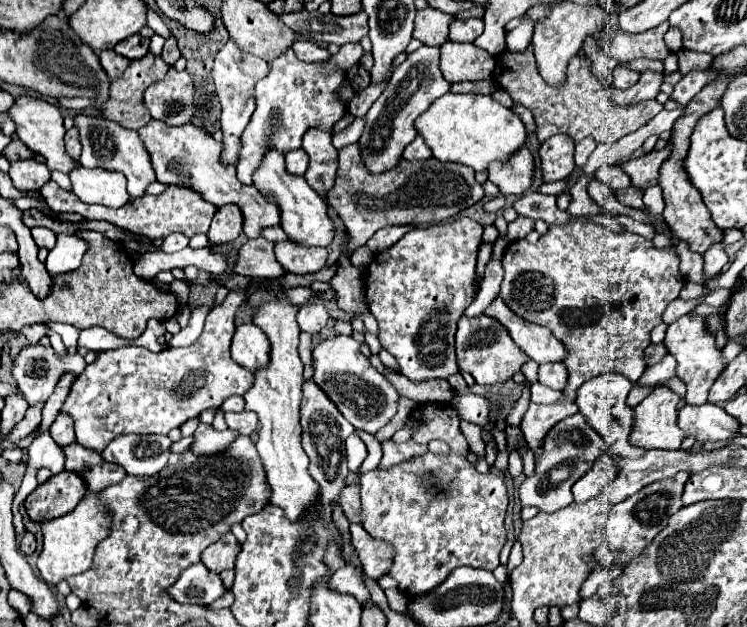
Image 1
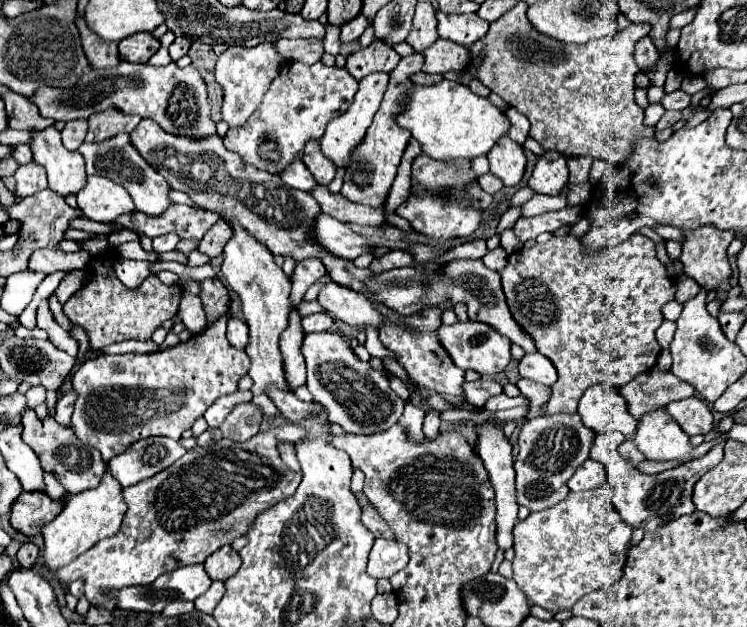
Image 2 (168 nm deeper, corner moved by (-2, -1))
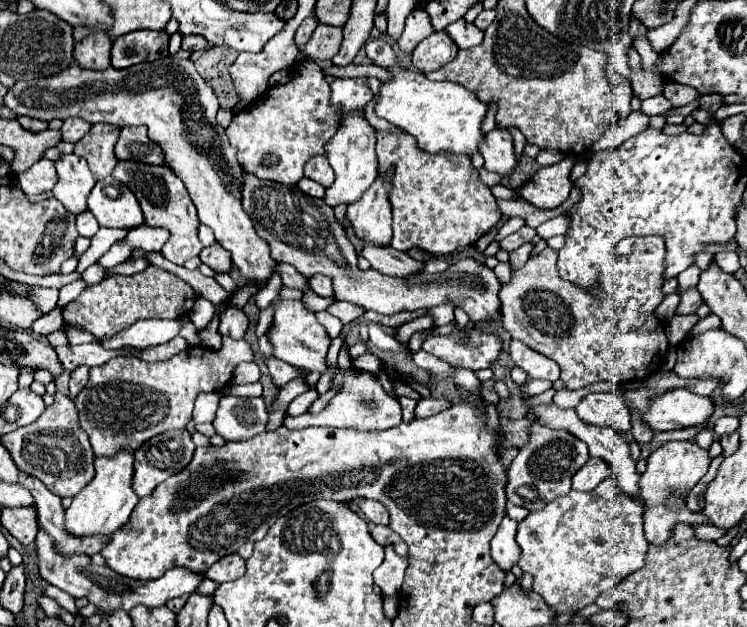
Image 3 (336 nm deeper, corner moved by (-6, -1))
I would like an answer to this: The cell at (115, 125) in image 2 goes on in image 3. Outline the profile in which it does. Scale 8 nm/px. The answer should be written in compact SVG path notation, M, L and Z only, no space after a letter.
M95 124L87 136L83 136L75 144L75 154L85 158L91 172L95 174L97 180L103 180L111 176L117 158L113 154L113 146L117 142L119 128L117 126L105 126L105 124Z

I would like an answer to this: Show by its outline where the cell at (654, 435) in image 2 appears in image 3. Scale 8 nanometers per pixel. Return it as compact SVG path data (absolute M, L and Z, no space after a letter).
M665 442L647 458L647 470L639 478L641 500L645 502L643 532L645 540L653 546L663 546L675 528L675 524L710 524L701 512L689 512L685 506L687 492L707 474L711 458L707 450L699 448L695 442Z

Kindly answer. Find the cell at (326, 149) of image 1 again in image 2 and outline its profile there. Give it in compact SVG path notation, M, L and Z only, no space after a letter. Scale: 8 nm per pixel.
M319 140L307 142L307 148L303 152L303 162L309 168L309 172L313 174L313 178L317 180L317 184L329 184L335 178L335 164L331 164L331 160L323 156L319 148Z

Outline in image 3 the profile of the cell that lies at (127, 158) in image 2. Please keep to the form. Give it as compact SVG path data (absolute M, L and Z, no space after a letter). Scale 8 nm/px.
M117 162L115 170L113 170L113 178L123 182L139 200L145 222L149 226L163 226L171 232L167 244L163 246L161 254L175 262L175 264L185 264L189 258L199 256L199 252L203 250L201 240L197 238L197 230L199 230L199 220L197 220L197 210L191 202L191 198L187 196L187 190L183 186L183 182L165 166L149 166L149 164L135 164L135 162Z

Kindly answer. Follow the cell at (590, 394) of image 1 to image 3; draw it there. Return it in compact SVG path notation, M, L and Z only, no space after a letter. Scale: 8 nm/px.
M613 392L587 394L575 410L587 424L615 428L617 432L631 432L629 408Z

